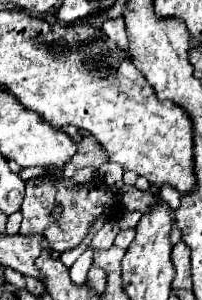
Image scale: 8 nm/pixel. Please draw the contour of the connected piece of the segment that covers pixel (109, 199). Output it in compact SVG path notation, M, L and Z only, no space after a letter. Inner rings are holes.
M29 179L25 183L25 201L21 205L23 221L21 221L21 235L43 235L49 241L49 247L57 253L63 253L67 249L73 249L81 243L81 239L87 235L87 227L101 217L115 217L119 213L119 195L111 189L107 189L99 179L91 183L71 183L53 187L47 179ZM53 205L63 205L61 217L53 219L49 217L49 211L53 211Z

